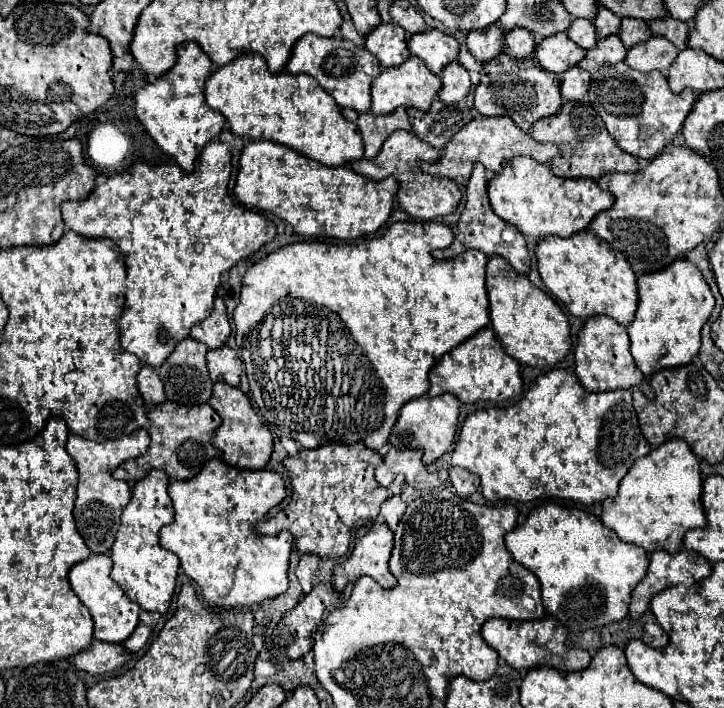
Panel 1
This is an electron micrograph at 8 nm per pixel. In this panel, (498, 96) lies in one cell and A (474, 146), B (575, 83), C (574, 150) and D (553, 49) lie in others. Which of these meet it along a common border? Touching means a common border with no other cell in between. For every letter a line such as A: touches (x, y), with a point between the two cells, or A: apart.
A: touches (505, 115)
B: touches (559, 88)
C: touches (547, 116)
D: touches (543, 67)

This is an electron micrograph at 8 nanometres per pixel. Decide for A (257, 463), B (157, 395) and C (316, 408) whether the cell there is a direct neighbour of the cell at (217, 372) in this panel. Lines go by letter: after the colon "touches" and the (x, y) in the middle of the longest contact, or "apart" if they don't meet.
A: touches (226, 382)
B: apart
C: touches (241, 359)

